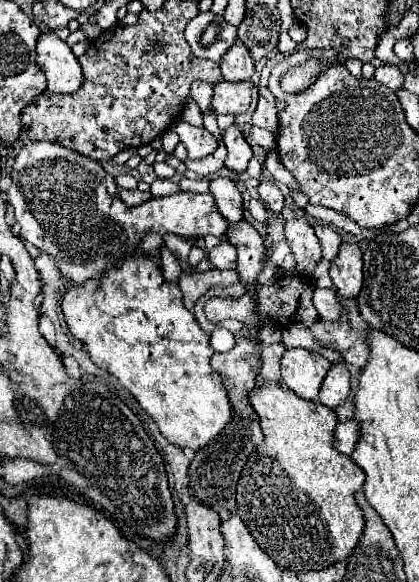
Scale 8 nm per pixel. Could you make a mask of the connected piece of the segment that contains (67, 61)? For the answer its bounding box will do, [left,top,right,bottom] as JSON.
[37,33,83,95]

